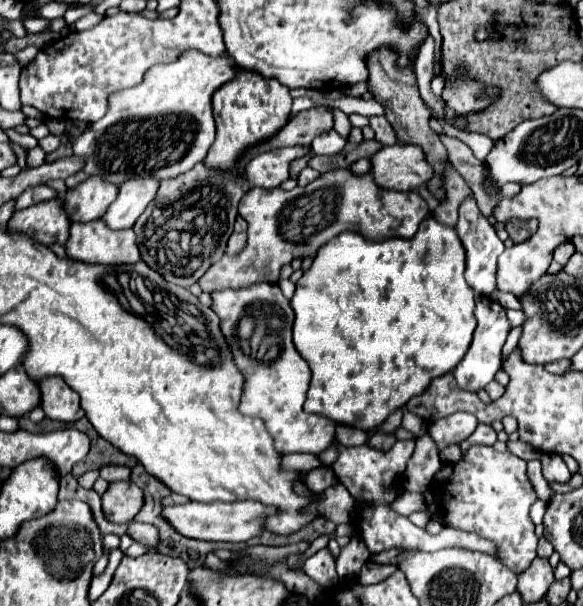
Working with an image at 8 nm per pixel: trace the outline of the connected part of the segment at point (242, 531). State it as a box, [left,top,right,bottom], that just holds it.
[161,500,265,542]

